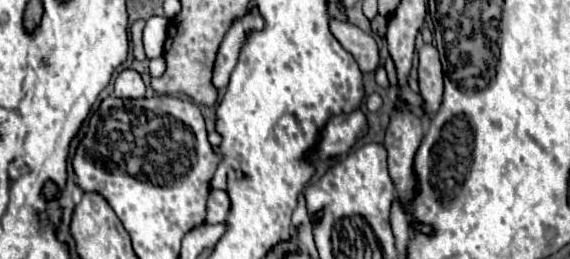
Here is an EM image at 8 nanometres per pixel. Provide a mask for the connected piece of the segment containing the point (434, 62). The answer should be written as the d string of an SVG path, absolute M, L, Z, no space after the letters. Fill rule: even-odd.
M424 45L418 51L420 65L418 65L418 81L420 81L420 93L424 97L424 109L426 115L434 115L442 103L442 65L440 57L434 45Z

